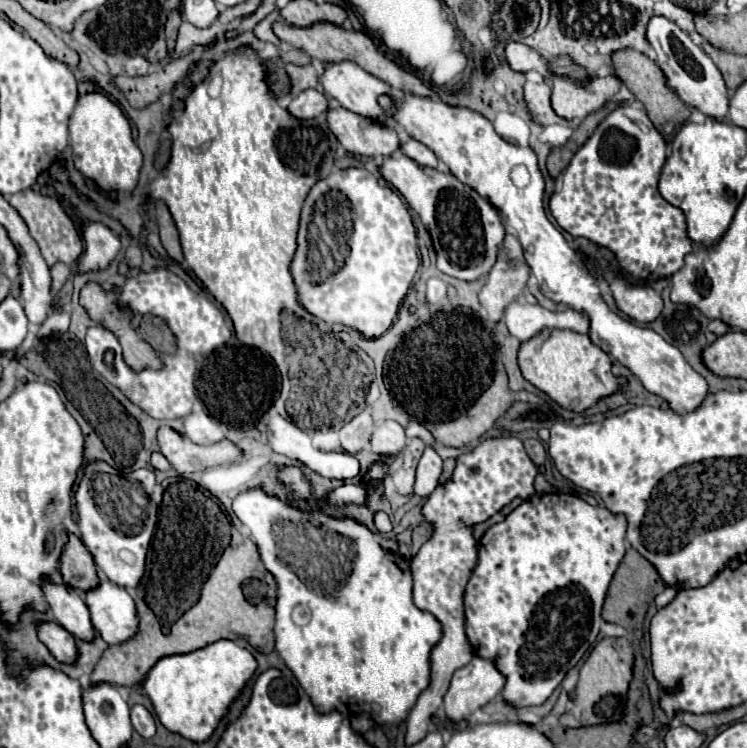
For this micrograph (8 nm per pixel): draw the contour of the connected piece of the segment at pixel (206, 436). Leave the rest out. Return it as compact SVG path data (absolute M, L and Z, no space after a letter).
M191 414L185 418L185 436L189 436L195 444L215 444L223 438L227 438L227 434L221 432L219 424L215 424L215 420L209 414Z

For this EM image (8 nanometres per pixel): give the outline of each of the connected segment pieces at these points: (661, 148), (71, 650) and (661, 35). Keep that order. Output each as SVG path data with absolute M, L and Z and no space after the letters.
M617 106L579 148L561 174L561 186L549 208L557 224L571 236L585 236L615 252L623 270L641 280L669 278L693 250L685 234L685 216L657 190L665 164L665 140L645 110Z
M37 622L39 640L51 650L59 662L73 662L77 656L73 636L55 622Z
M651 16L649 24L647 24L645 38L647 38L647 42L651 44L651 48L657 54L655 62L663 70L663 74L667 78L667 86L685 104L695 106L705 116L723 120L725 114L727 114L729 96L727 96L727 88L725 88L723 76L721 76L719 68L715 66L715 62L697 44L693 44L689 40L689 36L673 20L667 20L665 16Z

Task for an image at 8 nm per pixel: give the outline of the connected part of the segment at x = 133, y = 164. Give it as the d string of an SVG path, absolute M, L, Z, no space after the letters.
M85 92L79 96L69 118L69 140L73 148L75 168L93 178L103 190L131 192L137 184L141 168L141 152L131 138L131 126L123 110L105 92Z

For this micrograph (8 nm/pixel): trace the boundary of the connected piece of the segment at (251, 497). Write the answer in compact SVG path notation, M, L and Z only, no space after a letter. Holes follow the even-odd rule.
M251 488L247 492L241 492L235 500L233 500L233 512L237 514L237 518L241 520L241 524L245 524L251 530L251 540L257 544L259 548L259 556L267 568L267 572L271 572L271 576L275 576L277 582L277 604L275 604L275 648L279 652L279 656L283 658L283 662L287 664L287 668L293 672L293 676L299 680L299 684L303 686L303 690L309 694L309 698L313 700L315 708L319 712L331 712L331 710L339 710L345 716L357 714L357 712L369 712L373 714L373 704L379 706L375 708L373 718L379 724L391 726L393 722L401 722L405 720L405 714L413 708L417 696L429 686L429 652L431 648L439 642L441 638L441 624L435 620L435 616L431 614L423 614L423 610L419 610L413 604L411 598L411 586L413 586L413 578L411 578L411 570L405 568L405 564L401 564L401 558L393 552L387 552L381 548L381 544L377 542L375 534L363 526L361 522L353 520L353 518L331 518L321 510L311 510L311 512L303 512L299 508L289 506L287 502L283 502L277 496L267 494L263 488ZM297 606L307 606L309 608L309 622L307 624L299 624L295 618L295 608Z

